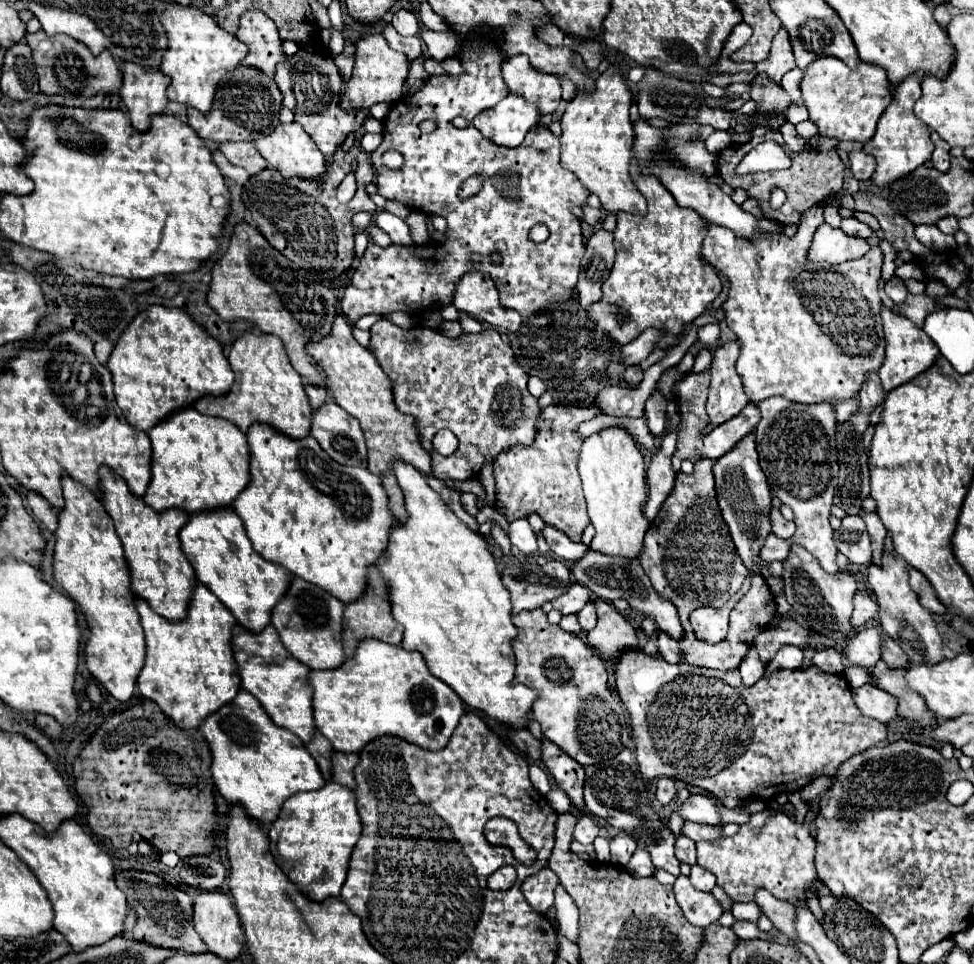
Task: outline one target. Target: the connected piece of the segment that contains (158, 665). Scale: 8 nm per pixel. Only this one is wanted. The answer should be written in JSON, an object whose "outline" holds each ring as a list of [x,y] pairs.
{"outline":[[[201,583],[195,585],[187,617],[181,621],[169,621],[157,615],[141,597],[135,599],[135,607],[141,617],[147,645],[145,665],[137,677],[141,695],[155,701],[177,727],[199,727],[207,715],[233,701],[241,685],[231,651],[231,629],[237,623],[235,617]]]}

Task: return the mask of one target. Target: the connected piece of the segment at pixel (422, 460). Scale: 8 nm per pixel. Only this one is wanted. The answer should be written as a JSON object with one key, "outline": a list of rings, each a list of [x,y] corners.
{"outline":[[[335,315],[331,331],[325,337],[321,337],[321,341],[309,341],[305,349],[325,371],[325,375],[327,375],[325,387],[327,387],[329,397],[339,407],[343,407],[347,413],[351,413],[353,417],[359,419],[361,429],[365,433],[367,451],[369,451],[367,467],[373,475],[383,479],[383,487],[389,495],[389,509],[395,515],[395,519],[405,521],[407,513],[403,507],[403,493],[397,487],[397,481],[391,471],[393,461],[403,459],[403,461],[411,463],[417,471],[421,471],[425,475],[431,473],[431,465],[429,465],[431,457],[423,449],[423,445],[417,437],[417,429],[413,429],[413,417],[397,411],[397,407],[393,405],[393,397],[391,397],[389,377],[383,373],[383,369],[379,367],[373,353],[357,343],[357,339],[353,337],[353,327],[343,315]]]}

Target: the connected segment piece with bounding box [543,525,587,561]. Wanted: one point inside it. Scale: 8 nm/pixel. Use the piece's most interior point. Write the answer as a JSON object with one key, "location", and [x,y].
{"location":[559,543]}

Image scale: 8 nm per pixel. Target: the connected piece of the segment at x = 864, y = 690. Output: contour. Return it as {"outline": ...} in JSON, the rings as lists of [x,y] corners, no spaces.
{"outline":[[[873,683],[857,687],[851,693],[855,705],[865,717],[877,719],[887,725],[893,723],[893,717],[897,715],[897,699],[893,695],[885,693],[883,689],[877,689]]]}

